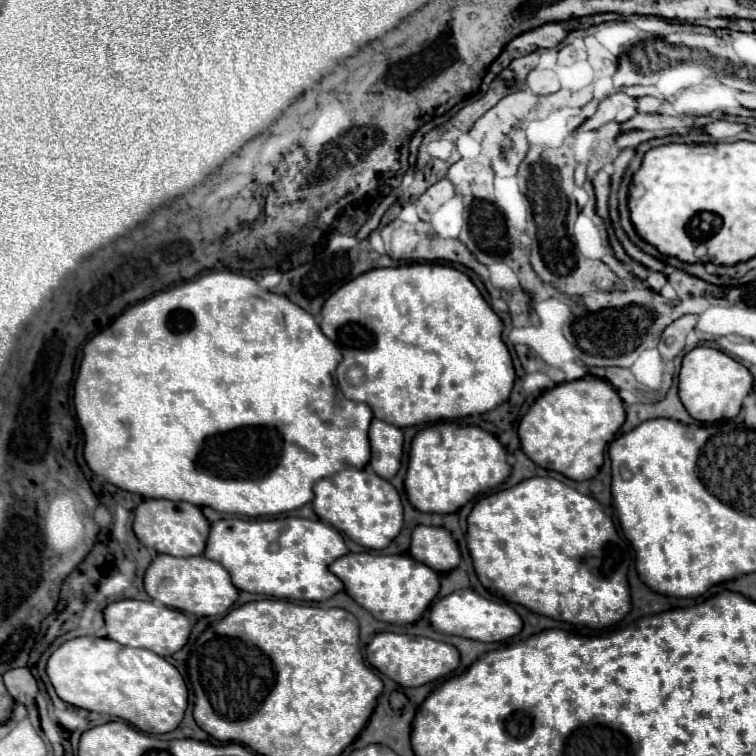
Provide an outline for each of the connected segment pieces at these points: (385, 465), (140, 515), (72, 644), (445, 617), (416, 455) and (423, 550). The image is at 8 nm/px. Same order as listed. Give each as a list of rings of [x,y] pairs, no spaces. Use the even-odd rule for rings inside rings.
[[[374,419],[368,437],[372,447],[372,457],[370,457],[372,471],[384,479],[392,479],[401,467],[403,432],[394,425],[388,425],[386,421]]]
[[[144,499],[134,511],[132,529],[138,537],[138,541],[148,549],[154,549],[154,551],[166,553],[166,555],[174,555],[174,557],[192,557],[192,555],[202,555],[206,539],[208,539],[210,523],[202,515],[200,507],[196,507],[196,505],[188,505],[184,501],[174,503],[174,501]]]
[[[76,637],[62,643],[48,657],[46,673],[62,701],[120,717],[150,735],[174,731],[188,705],[186,683],[174,665],[148,649],[124,647],[112,639]]]
[[[460,589],[430,605],[430,625],[440,633],[458,635],[458,637],[466,637],[474,641],[484,641],[484,643],[494,643],[494,641],[504,641],[504,639],[518,635],[522,629],[522,619],[506,603],[488,601],[472,589]]]
[[[436,423],[420,429],[410,445],[404,479],[408,501],[422,513],[456,513],[478,493],[502,485],[510,475],[506,449],[488,431],[476,425]]]
[[[418,525],[412,531],[410,557],[438,573],[448,573],[458,565],[460,551],[448,529]]]

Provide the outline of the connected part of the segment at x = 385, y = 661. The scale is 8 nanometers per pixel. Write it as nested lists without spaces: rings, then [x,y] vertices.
[[[378,633],[366,647],[366,659],[372,667],[376,667],[380,673],[388,675],[392,681],[396,681],[404,687],[420,687],[420,685],[426,685],[430,681],[450,675],[460,663],[460,653],[456,647],[442,643],[442,641],[428,639],[428,637]]]

